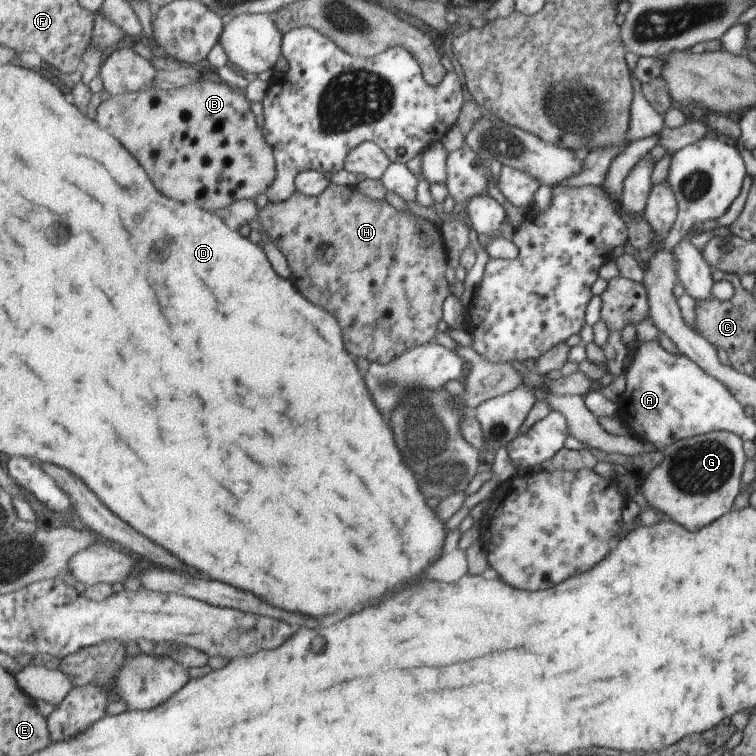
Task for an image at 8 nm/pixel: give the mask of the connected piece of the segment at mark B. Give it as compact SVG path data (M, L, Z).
M203 76L201 82L183 88L165 90L154 86L139 92L111 96L98 106L93 120L99 124L99 130L107 130L133 153L135 160L145 167L165 196L204 204L214 213L235 200L255 200L259 194L266 194L277 180L276 153L265 136L262 117L253 114L253 104L250 103L249 96L239 92L235 86L227 82L211 82Z

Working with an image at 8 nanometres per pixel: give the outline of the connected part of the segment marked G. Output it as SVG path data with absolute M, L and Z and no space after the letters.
M711 431L677 440L661 451L661 462L647 474L647 478L638 481L638 492L645 498L647 507L663 512L671 521L693 530L699 530L729 512L739 494L741 470L744 470L745 454L740 437L731 432Z

